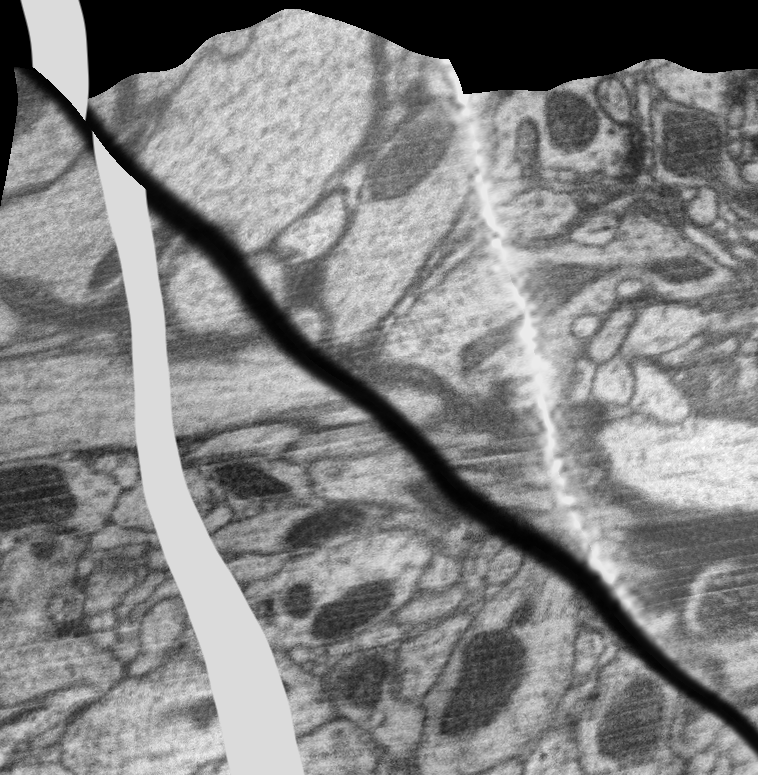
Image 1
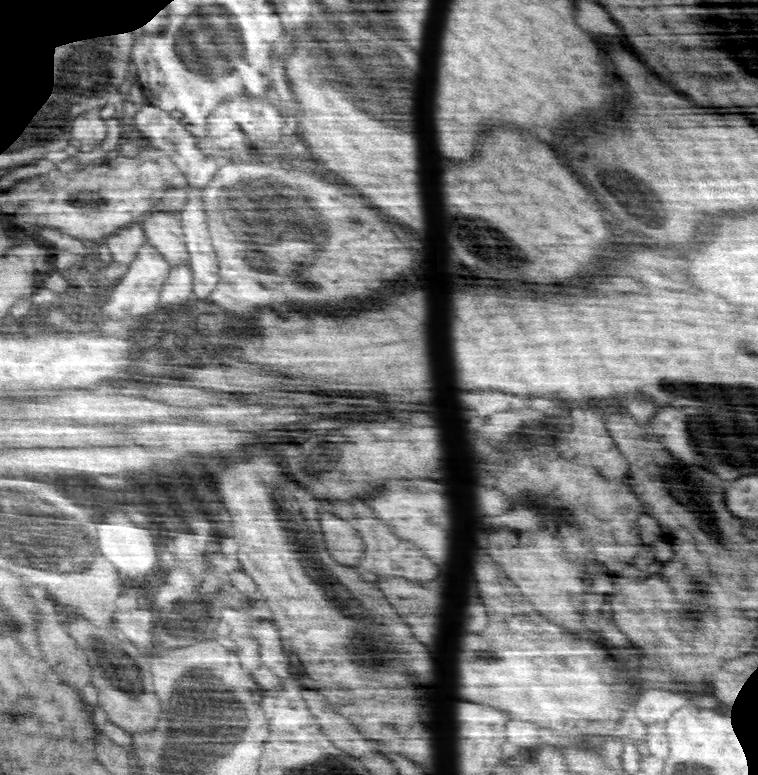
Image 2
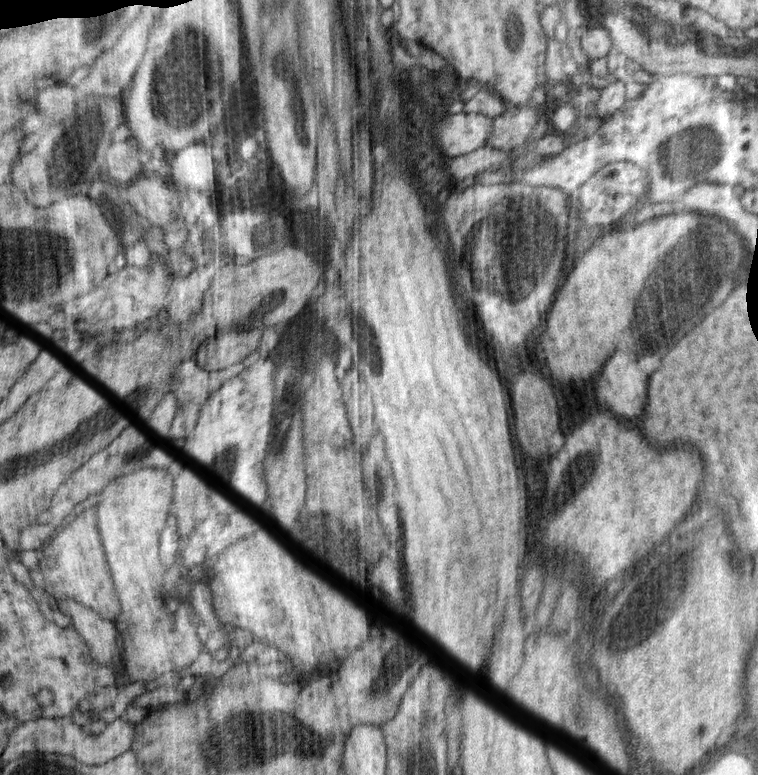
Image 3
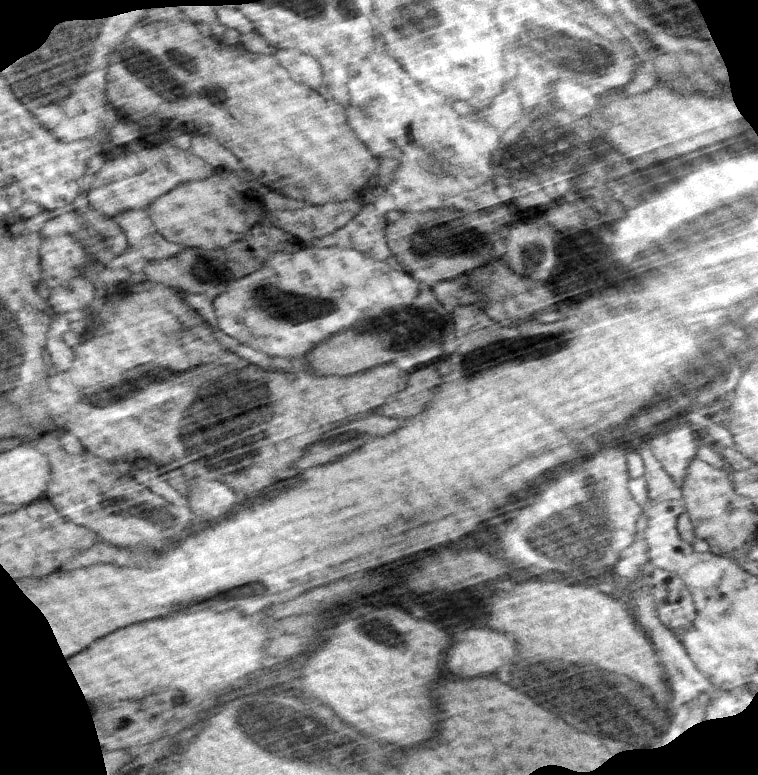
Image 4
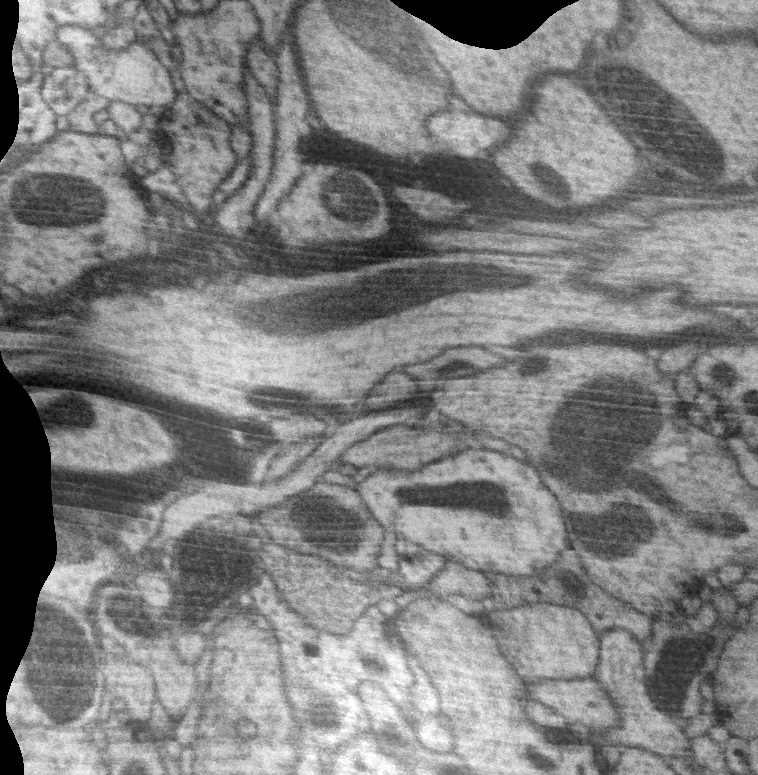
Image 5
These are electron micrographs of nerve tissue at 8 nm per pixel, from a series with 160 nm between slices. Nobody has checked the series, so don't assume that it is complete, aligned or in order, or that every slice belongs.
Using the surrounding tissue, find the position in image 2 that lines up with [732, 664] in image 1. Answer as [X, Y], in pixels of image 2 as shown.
[69, 604]

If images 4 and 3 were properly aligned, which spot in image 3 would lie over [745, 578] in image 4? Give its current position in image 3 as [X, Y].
[640, 99]

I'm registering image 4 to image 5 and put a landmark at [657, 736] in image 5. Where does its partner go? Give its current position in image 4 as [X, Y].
[82, 171]

